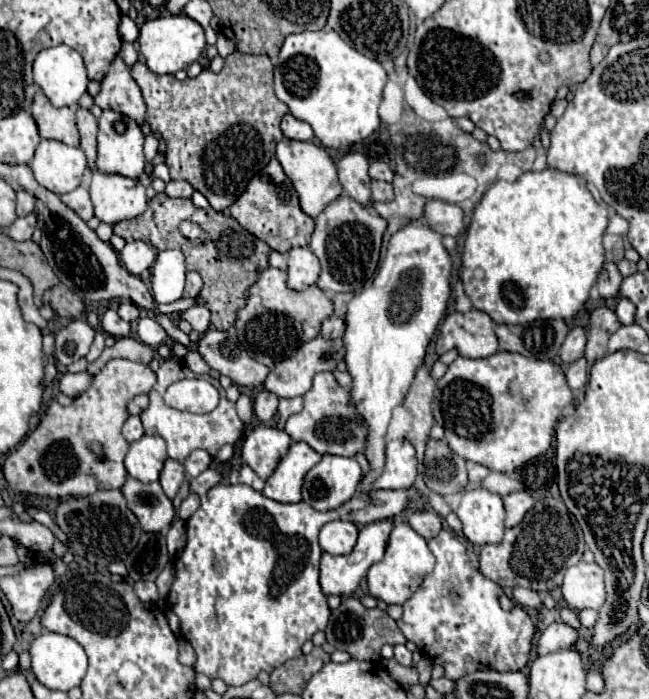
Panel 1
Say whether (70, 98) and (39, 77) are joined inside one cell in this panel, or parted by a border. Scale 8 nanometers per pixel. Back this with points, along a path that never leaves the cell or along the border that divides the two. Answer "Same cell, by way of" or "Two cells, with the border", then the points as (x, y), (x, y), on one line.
Same cell, by way of (56, 87)

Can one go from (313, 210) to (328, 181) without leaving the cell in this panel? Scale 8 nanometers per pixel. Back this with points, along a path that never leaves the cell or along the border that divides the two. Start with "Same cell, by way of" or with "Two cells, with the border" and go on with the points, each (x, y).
Same cell, by way of (316, 196)

